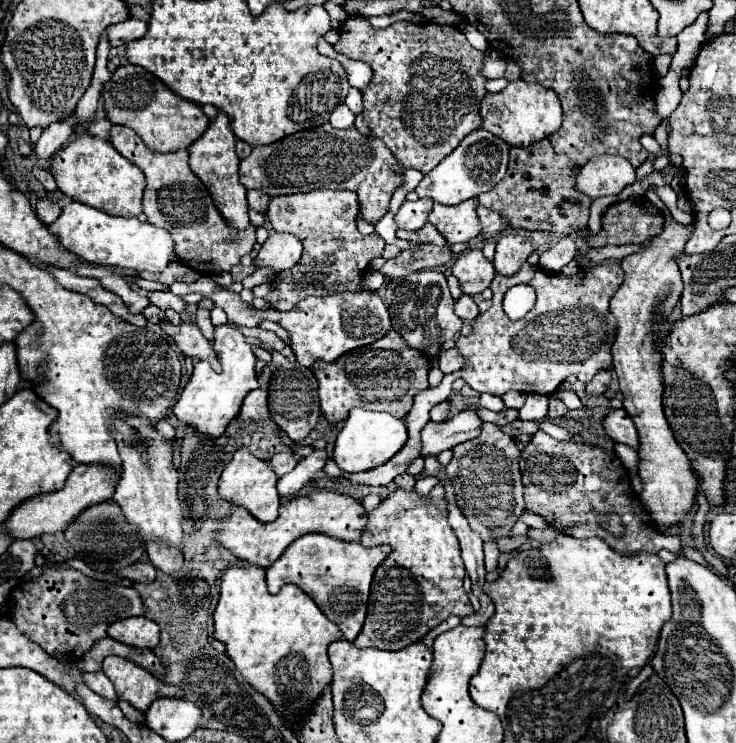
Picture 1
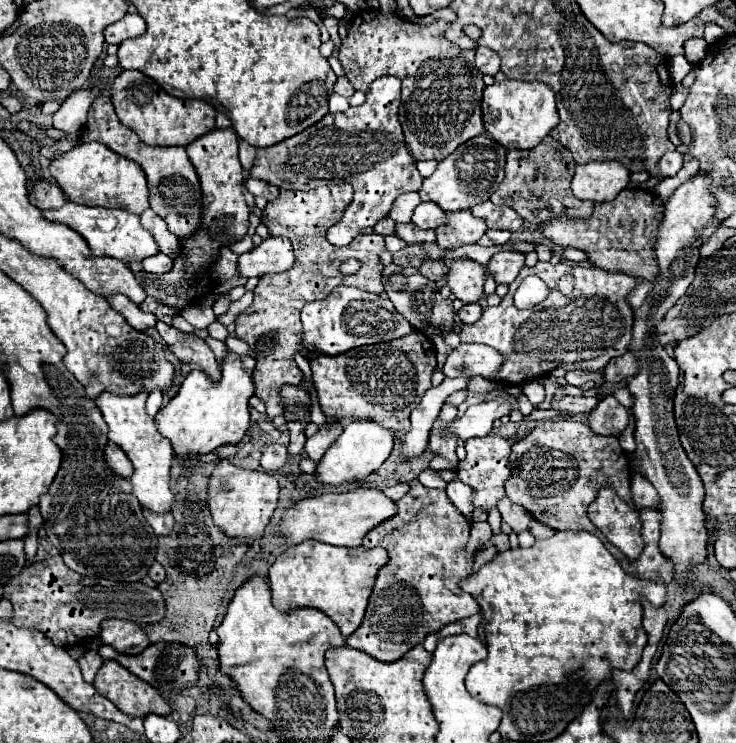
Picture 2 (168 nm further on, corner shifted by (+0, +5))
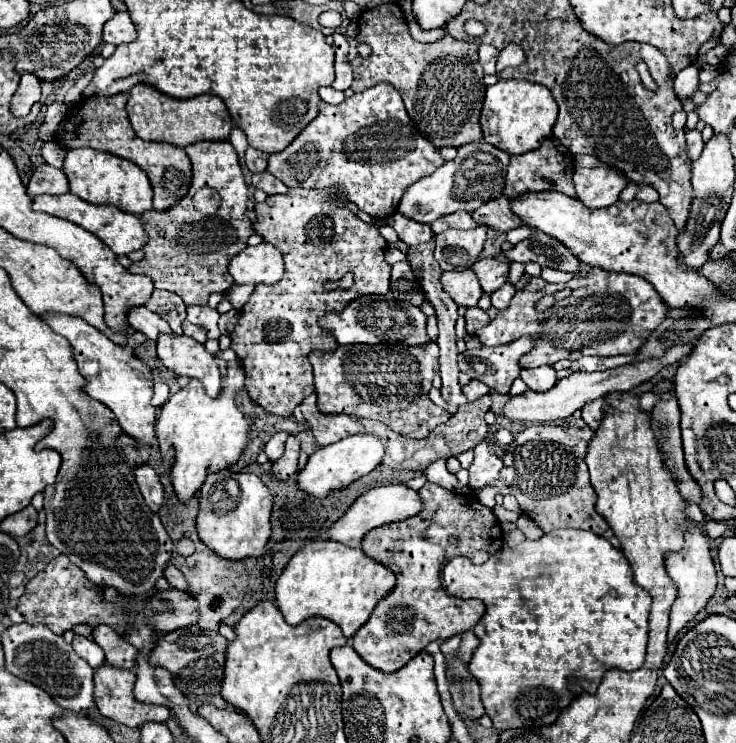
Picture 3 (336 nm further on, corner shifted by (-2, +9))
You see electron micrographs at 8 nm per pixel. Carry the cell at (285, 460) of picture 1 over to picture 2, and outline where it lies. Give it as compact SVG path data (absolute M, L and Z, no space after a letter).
M271 444L261 456L261 468L265 472L275 472L275 470L283 468L287 464L287 460L289 460L287 448L281 444Z

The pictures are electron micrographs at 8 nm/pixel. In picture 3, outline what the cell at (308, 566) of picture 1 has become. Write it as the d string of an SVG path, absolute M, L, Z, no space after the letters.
M319 540L307 544L303 552L297 552L281 580L277 582L277 608L291 626L299 626L311 616L321 616L335 622L347 638L369 620L373 608L395 588L395 574L383 564L371 560L363 550L343 546L333 540Z

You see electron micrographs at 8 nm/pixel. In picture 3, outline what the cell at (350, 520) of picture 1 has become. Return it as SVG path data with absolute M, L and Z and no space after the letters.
M405 484L377 486L377 488L367 490L363 496L359 496L359 500L355 500L355 504L347 510L347 514L331 526L331 540L341 542L351 548L361 548L361 540L369 530L391 524L391 522L407 520L411 516L417 516L421 510L423 510L423 502L417 490L411 490Z

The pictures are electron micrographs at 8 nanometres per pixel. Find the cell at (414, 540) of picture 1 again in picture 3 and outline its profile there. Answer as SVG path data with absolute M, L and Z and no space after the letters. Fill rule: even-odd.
M427 482L419 490L419 496L423 498L423 504L425 504L421 514L417 514L415 518L407 518L403 522L393 522L393 524L379 526L379 528L367 532L363 538L363 546L361 546L361 550L367 552L369 558L381 562L383 566L387 564L387 568L397 576L397 588L389 596L385 596L381 600L381 604L377 604L369 622L351 638L355 652L369 666L379 668L385 674L403 668L413 656L417 656L421 650L425 650L425 646L429 642L433 642L433 640L443 642L455 634L473 630L473 626L481 620L485 606L479 600L455 600L455 598L451 598L447 594L445 582L441 578L443 568L455 556L465 556L465 558L473 560L475 564L483 564L495 552L499 552L503 546L503 532L501 532L497 516L493 514L493 510L483 506L479 500L475 500L471 496L461 496L461 494L449 492L433 482ZM451 534L459 536L459 542L455 546L449 542Z

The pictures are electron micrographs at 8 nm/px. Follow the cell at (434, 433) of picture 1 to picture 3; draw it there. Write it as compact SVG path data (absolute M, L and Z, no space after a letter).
M675 344L661 358L651 358L651 360L643 360L643 362L635 362L635 364L625 364L625 366L605 370L605 372L591 372L591 374L573 372L571 376L561 378L559 384L555 384L555 388L551 388L547 392L527 390L521 396L513 396L507 402L507 408L505 408L503 414L507 414L507 418L511 418L511 420L539 422L539 424L547 424L547 422L553 422L553 420L565 420L565 418L573 416L573 412L577 412L585 402L591 402L595 398L603 398L603 396L607 396L609 392L615 392L615 390L627 392L627 390L633 390L635 386L639 386L643 382L649 382L661 368L665 368L669 364L677 364L685 356L689 356L691 348L693 348L693 344Z

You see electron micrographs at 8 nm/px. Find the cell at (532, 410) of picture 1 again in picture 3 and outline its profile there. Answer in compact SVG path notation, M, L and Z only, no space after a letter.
M539 366L539 368L531 368L531 370L523 370L521 378L535 392L545 392L547 388L553 388L559 380L553 366Z

